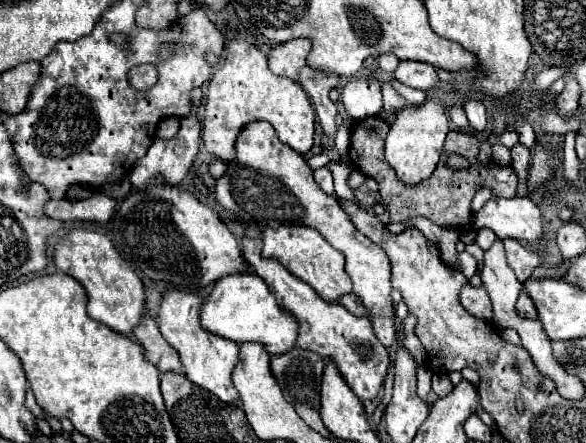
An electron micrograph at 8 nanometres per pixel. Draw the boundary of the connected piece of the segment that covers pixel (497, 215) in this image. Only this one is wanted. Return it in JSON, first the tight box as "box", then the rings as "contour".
{"box":[473,196,541,244],"contour":[[[493,196],[479,212],[473,214],[475,230],[489,228],[497,234],[497,238],[515,238],[519,242],[535,244],[541,238],[541,212],[525,198],[497,198]]]}

